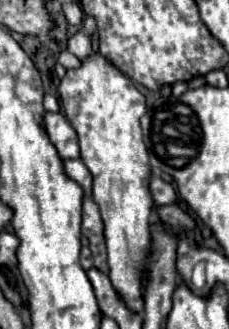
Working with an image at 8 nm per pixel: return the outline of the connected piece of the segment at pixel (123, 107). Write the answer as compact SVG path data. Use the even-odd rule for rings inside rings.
M93 52L85 60L81 60L79 68L65 72L59 84L59 96L61 96L61 106L63 106L67 120L79 134L81 160L93 174L93 200L97 202L101 210L101 218L105 222L111 284L121 294L125 304L137 312L143 308L139 274L141 274L145 256L149 252L149 242L151 242L149 228L151 228L151 212L153 212L153 196L149 196L149 176L151 176L149 151L143 139L143 132L141 132L141 122L139 122L147 110L145 96L135 88L131 78L127 78L115 64L111 64L99 52Z

